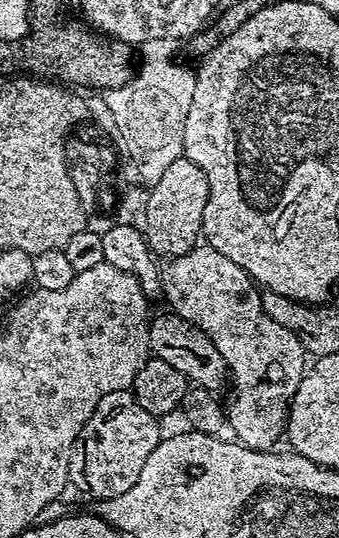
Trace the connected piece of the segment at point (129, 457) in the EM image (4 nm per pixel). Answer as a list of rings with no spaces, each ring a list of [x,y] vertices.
[[[115,389],[98,403],[94,415],[82,427],[79,437],[72,445],[68,480],[82,492],[92,492],[96,499],[107,499],[130,491],[142,475],[142,466],[150,459],[150,451],[158,447],[160,432],[156,418],[138,403],[132,392]]]

